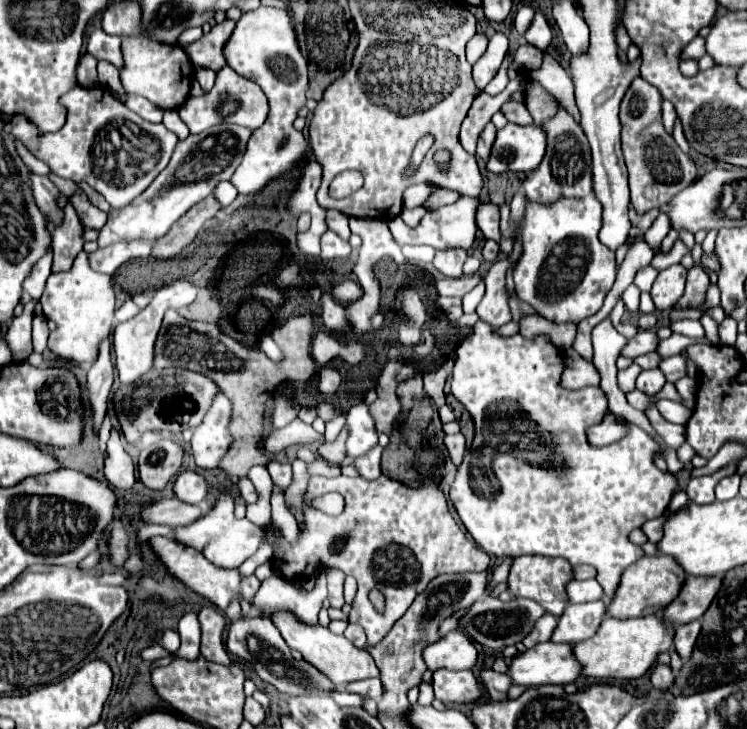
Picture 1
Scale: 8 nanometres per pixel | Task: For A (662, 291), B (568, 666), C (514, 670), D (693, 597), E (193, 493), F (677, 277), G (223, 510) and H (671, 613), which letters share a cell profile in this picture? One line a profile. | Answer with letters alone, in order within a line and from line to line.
A F
B C
D H
E
G

